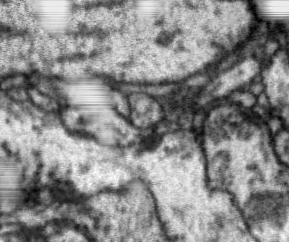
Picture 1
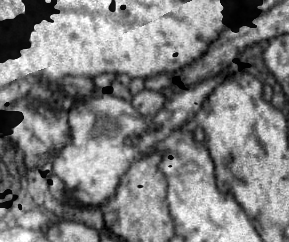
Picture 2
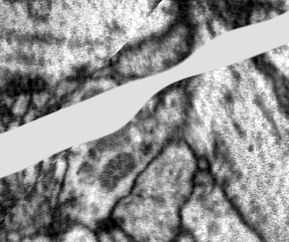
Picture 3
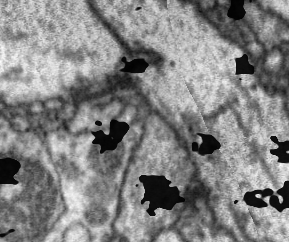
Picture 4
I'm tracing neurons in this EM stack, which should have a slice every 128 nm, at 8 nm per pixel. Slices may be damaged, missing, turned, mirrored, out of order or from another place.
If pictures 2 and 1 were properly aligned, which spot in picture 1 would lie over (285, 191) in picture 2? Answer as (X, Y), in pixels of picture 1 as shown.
(275, 196)

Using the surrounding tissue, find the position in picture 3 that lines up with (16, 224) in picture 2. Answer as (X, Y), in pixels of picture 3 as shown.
(24, 234)

